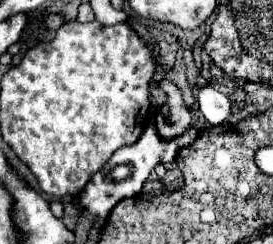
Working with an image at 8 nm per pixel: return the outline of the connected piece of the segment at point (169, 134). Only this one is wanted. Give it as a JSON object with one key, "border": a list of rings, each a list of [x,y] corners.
{"border":[[[163,78],[163,80],[159,82],[159,86],[161,86],[161,90],[167,94],[167,100],[165,100],[165,104],[157,110],[155,128],[157,128],[157,132],[159,132],[159,136],[161,136],[163,140],[173,140],[173,138],[181,136],[181,134],[189,128],[189,124],[191,124],[191,114],[189,114],[189,110],[183,106],[181,92],[179,92],[179,88],[177,88],[171,80]]]}

